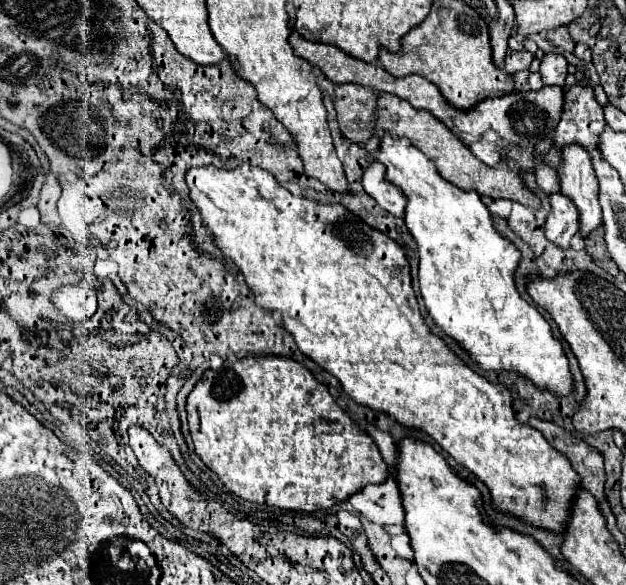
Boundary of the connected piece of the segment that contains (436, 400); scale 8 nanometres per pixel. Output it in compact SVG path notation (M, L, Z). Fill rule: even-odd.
M242 164L234 170L220 170L216 166L202 166L202 168L190 168L186 172L186 184L190 188L190 200L194 202L194 206L198 208L200 216L202 216L202 226L208 230L214 246L226 256L230 258L238 270L244 274L246 278L246 284L248 288L252 290L254 294L254 300L260 308L268 310L268 312L278 312L280 318L282 318L282 328L288 330L288 334L292 334L298 350L308 356L312 362L316 362L320 368L324 368L326 372L330 372L332 376L336 376L344 388L344 392L356 400L358 404L364 404L364 406L370 406L374 410L380 410L392 418L396 418L402 426L408 426L408 428L420 428L424 430L428 436L432 436L458 464L466 466L470 472L474 472L488 488L490 488L490 494L494 498L494 506L498 510L504 510L504 512L512 512L520 518L524 518L526 522L534 524L534 526L542 526L542 528L548 528L548 530L554 530L554 532L560 532L562 530L562 524L566 522L566 514L570 512L570 502L574 498L574 492L580 488L580 478L578 474L572 470L570 462L560 454L556 452L548 442L546 438L530 428L528 424L520 424L516 420L516 414L512 410L512 398L510 398L510 390L504 386L504 384L490 384L488 380L484 380L480 374L472 372L464 362L460 362L452 352L450 348L438 338L434 336L426 322L422 320L420 316L420 310L418 310L418 302L416 302L416 294L414 294L414 288L412 288L412 278L410 278L410 264L406 260L406 254L404 250L392 240L388 238L386 234L382 234L380 230L374 230L372 226L368 226L366 222L362 222L362 218L354 216L350 210L346 210L342 204L320 204L316 200L308 200L308 198L298 198L298 196L292 196L286 188L282 188L276 178L262 170L262 168L256 168L256 166L250 166L250 164ZM394 266L402 266L402 274L400 276L392 276L392 268Z

